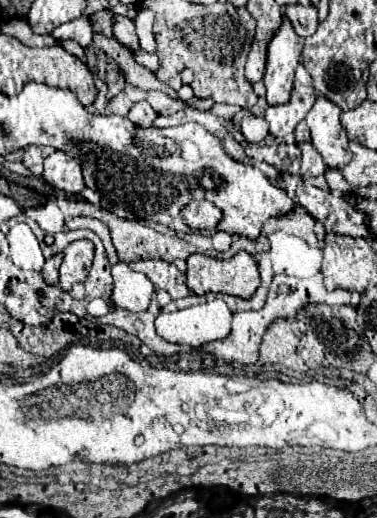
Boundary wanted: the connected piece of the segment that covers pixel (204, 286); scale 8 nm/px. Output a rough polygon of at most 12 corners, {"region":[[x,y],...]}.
{"region":[[246,251],[228,261],[190,255],[188,289],[250,299],[260,287]]}

